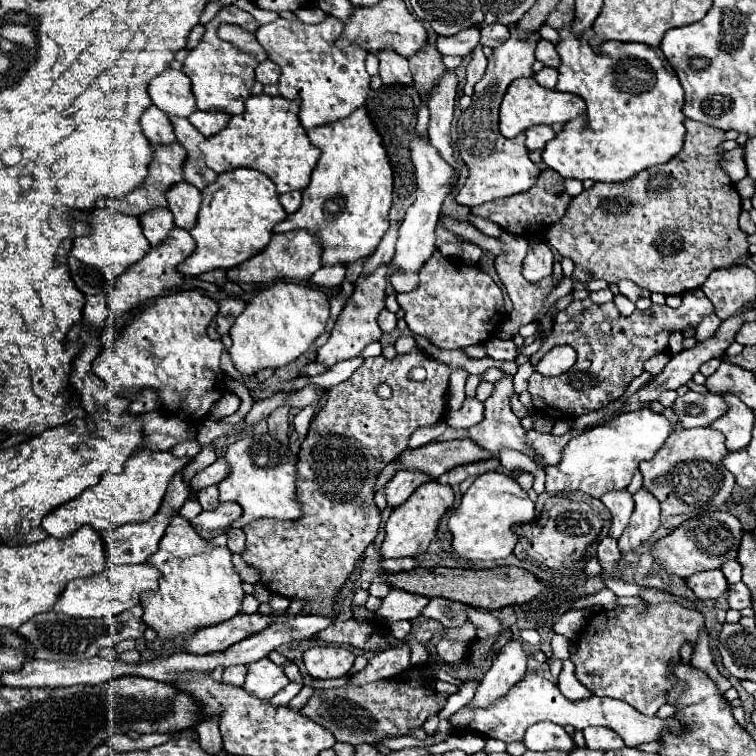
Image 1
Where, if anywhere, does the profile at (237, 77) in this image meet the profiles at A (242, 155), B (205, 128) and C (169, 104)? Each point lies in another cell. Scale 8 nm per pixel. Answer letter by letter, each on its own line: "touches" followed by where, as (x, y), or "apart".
A: touches (244, 106)
B: touches (215, 109)
C: touches (191, 87)

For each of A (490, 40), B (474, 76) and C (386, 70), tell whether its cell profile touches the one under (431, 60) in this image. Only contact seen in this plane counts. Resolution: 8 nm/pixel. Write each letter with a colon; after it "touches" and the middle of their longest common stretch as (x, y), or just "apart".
A: apart
B: apart
C: touches (410, 70)

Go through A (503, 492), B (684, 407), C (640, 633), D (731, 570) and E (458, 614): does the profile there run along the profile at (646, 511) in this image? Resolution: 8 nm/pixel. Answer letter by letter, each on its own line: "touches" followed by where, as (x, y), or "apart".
A: apart
B: apart
C: apart
D: apart
E: apart

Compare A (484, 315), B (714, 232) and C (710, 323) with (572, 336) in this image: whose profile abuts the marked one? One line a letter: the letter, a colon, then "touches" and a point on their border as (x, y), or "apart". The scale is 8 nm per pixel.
A: apart
B: touches (690, 290)
C: touches (702, 319)

